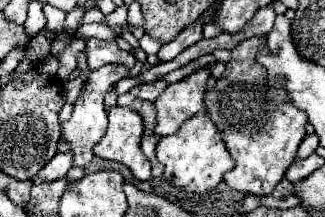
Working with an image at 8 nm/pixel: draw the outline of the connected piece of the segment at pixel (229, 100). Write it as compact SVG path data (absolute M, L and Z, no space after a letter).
M256 36L248 38L232 50L232 60L226 64L224 76L218 78L214 90L206 92L206 110L210 112L212 122L220 128L220 132L224 136L224 142L230 150L230 156L236 160L234 170L224 174L224 182L238 192L268 196L276 188L276 184L284 178L288 166L294 162L296 150L298 150L302 138L306 136L304 126L306 126L308 118L302 110L298 110L296 106L292 106L288 102L288 96L282 88L268 88L266 72L256 62L256 56L258 56L260 48L264 48L264 36L262 38L256 38Z

